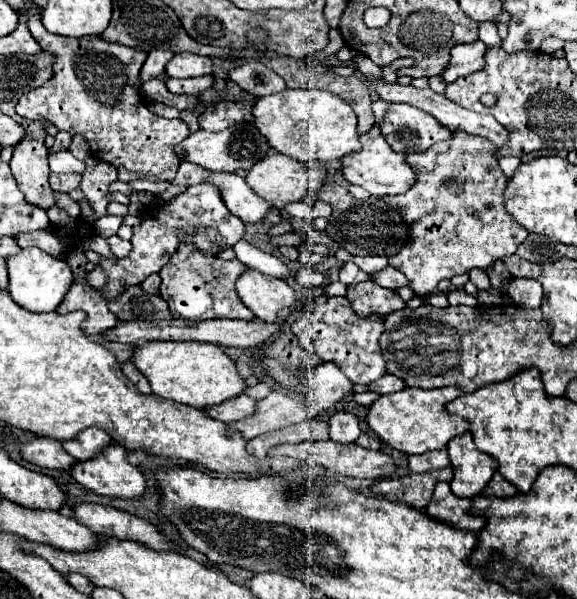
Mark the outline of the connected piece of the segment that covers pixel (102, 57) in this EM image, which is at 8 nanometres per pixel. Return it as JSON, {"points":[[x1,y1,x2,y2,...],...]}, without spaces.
{"points":[[40,16,28,20,30,32,36,36,36,42,52,52,56,56,56,66,54,66,54,78,48,80,44,86,34,88,26,92,18,104,16,112,28,120,36,118,46,118,50,120,58,130,70,132,70,134,84,134,94,158,104,160,116,168,126,168,126,170,136,170,136,172,148,172,154,174,162,180,172,180,176,176,176,170,180,166,180,158,174,152,174,146,182,142,184,138,190,136,188,124,182,120,166,120,156,116,148,108,148,100,142,96,142,90,138,86,138,74,142,68,142,58,146,58,146,52,138,52,134,48,126,48,120,44,110,44,104,42,98,36,82,36,82,38,68,38,68,36,58,36,50,34,42,22]]}

